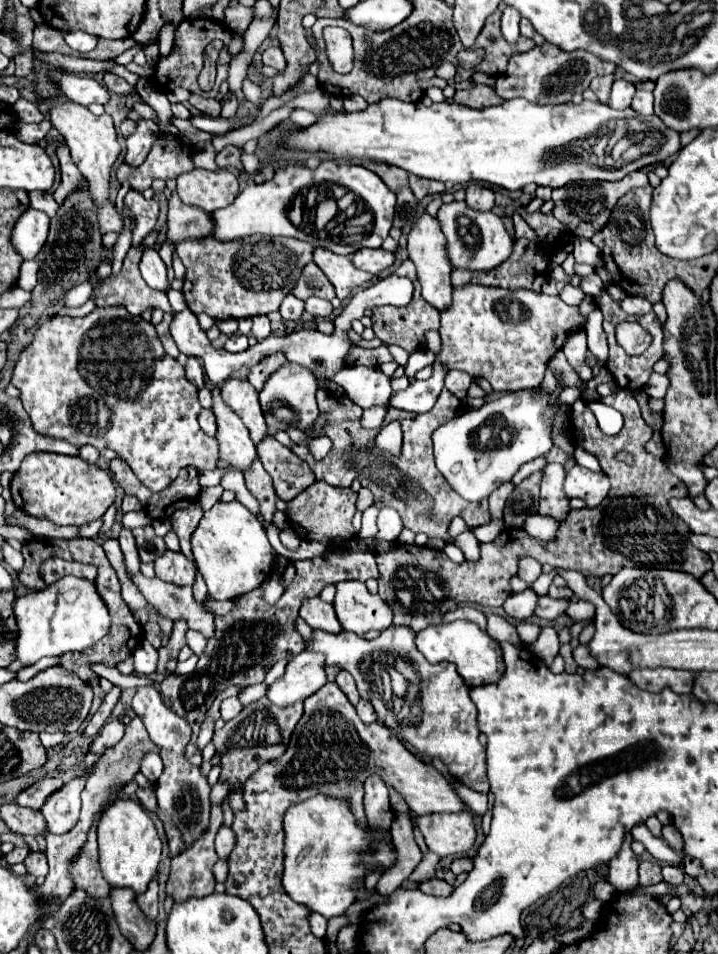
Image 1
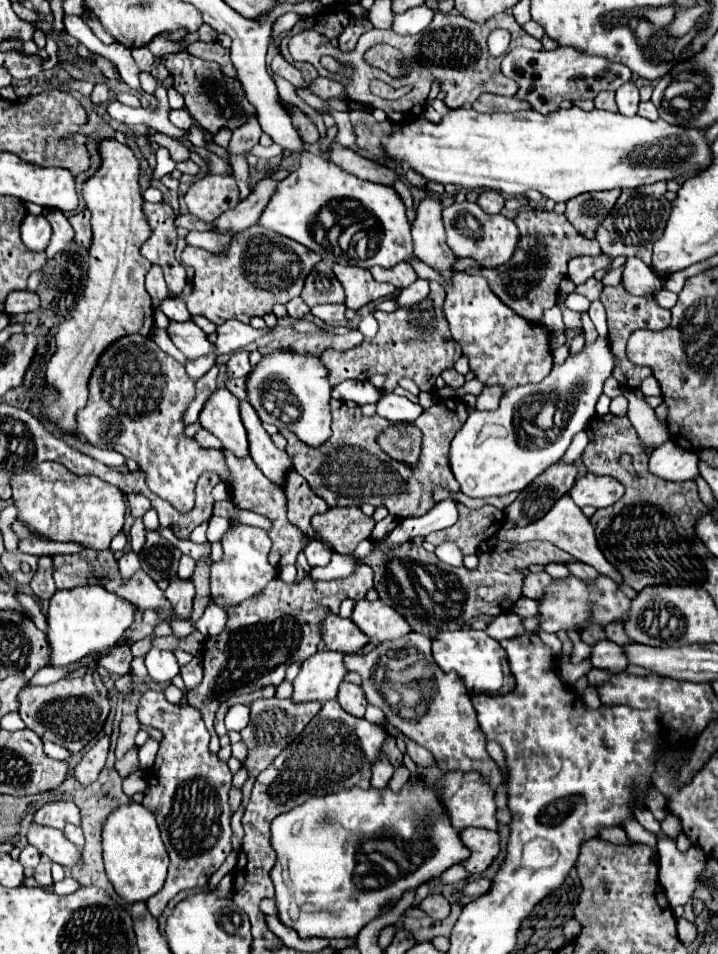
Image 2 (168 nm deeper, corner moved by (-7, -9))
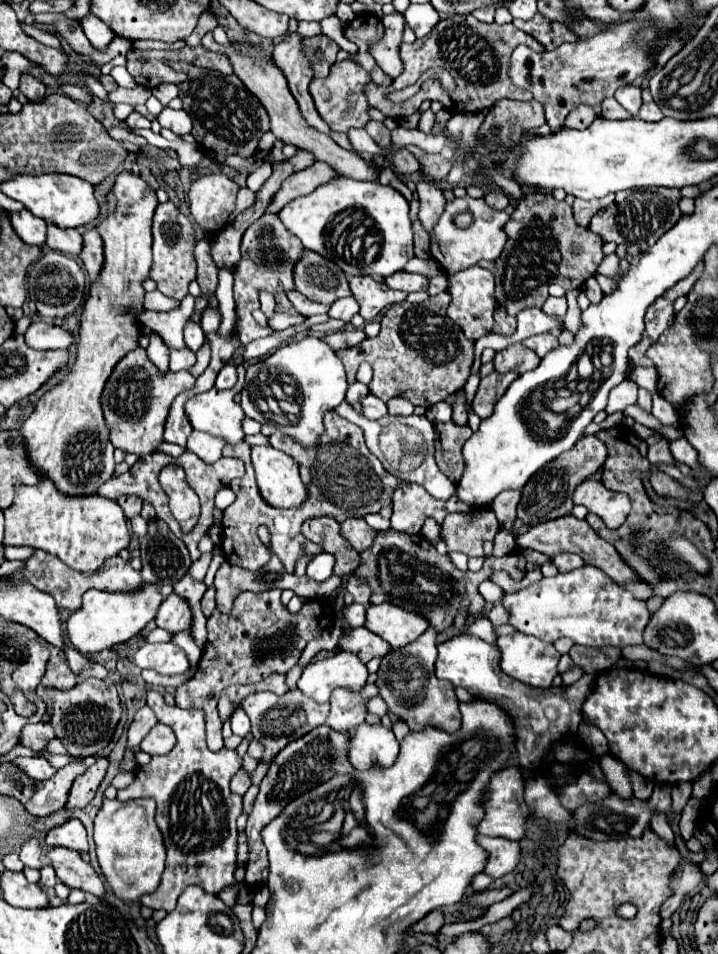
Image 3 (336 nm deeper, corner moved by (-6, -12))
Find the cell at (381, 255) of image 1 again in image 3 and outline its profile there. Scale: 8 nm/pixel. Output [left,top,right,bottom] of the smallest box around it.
[385,270,429,292]

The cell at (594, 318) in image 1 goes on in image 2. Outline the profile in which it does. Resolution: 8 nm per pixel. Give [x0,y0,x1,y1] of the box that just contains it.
[588,299,608,337]

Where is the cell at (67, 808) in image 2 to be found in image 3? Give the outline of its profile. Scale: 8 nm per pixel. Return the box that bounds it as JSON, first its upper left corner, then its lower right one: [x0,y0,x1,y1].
[45,818,87,852]

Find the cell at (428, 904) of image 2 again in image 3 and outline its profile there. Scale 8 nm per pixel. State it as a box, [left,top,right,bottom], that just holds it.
[413,910,445,934]

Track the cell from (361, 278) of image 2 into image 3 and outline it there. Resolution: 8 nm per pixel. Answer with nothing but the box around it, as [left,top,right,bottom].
[349,276,405,322]

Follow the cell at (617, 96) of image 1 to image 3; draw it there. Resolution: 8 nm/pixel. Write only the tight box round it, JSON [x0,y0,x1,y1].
[615,84,641,118]

